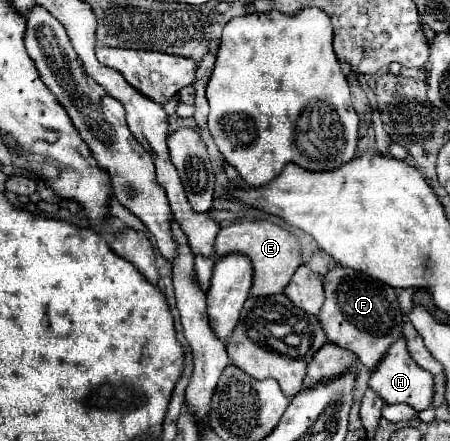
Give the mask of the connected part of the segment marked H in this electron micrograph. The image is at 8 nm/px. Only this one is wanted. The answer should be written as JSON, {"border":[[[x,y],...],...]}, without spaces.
{"border":[[[403,337],[397,339],[385,353],[385,357],[377,363],[375,371],[371,373],[371,381],[369,387],[379,393],[379,397],[393,405],[393,403],[407,403],[415,409],[427,409],[431,405],[431,397],[433,397],[433,375],[425,369],[421,369],[407,353]]]}

